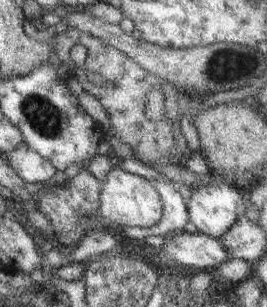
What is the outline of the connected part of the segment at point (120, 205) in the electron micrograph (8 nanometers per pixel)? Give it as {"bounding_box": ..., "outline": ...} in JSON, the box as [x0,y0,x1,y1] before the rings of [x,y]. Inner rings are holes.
{"bounding_box":[95,167,163,228],"outline":[[[113,167],[108,174],[99,197],[99,208],[95,218],[103,225],[116,228],[130,225],[132,227],[152,227],[163,214],[162,200],[153,182],[146,178],[124,171],[121,167]]]}

